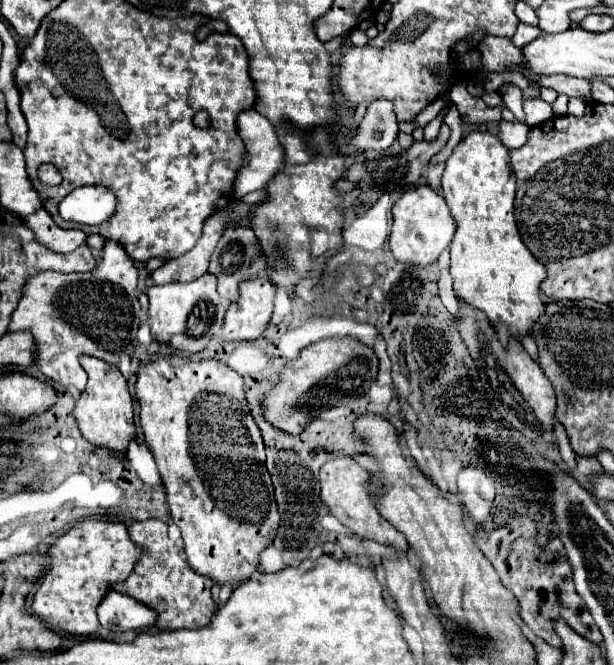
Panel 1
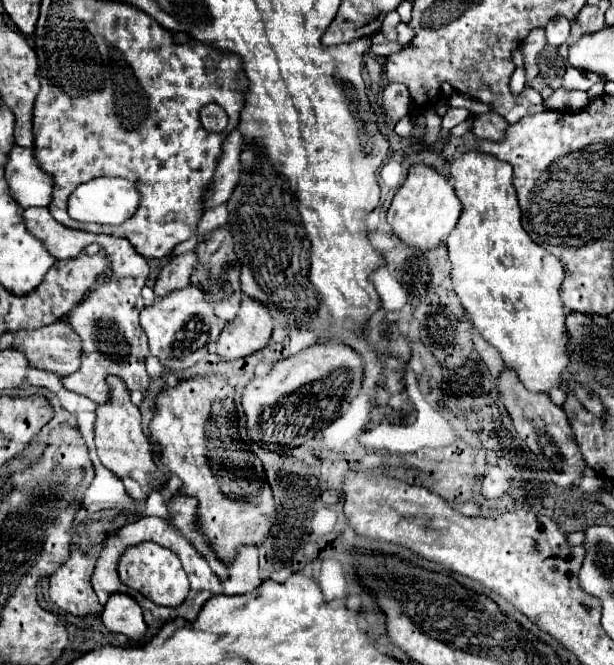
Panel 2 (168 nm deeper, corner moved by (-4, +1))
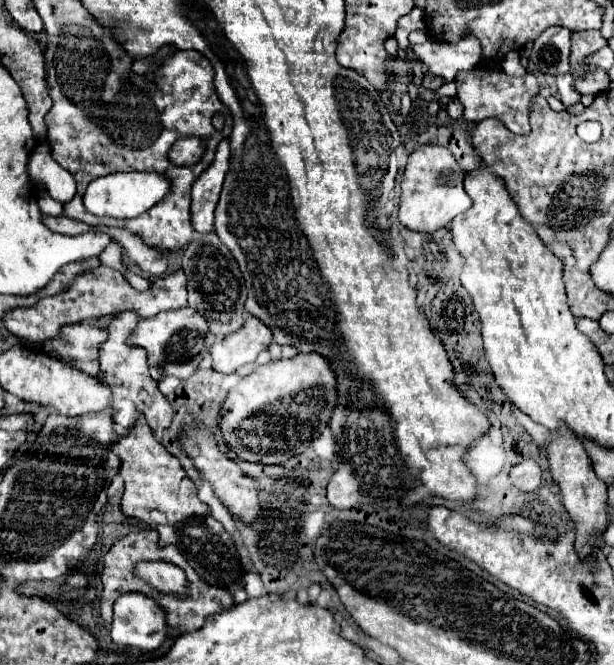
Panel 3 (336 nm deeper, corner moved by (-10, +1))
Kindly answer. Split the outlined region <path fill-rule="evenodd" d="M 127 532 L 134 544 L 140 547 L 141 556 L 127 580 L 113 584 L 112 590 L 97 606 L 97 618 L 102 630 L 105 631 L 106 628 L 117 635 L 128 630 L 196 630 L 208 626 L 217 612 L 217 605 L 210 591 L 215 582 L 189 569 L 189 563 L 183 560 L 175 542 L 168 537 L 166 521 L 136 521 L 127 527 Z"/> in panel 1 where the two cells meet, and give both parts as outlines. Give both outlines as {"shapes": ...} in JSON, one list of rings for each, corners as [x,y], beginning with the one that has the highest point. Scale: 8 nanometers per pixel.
{"shapes":[[[[136,521],[127,527],[127,532],[134,544],[140,547],[141,556],[127,580],[113,584],[111,589],[152,608],[157,614],[156,628],[160,631],[196,630],[208,626],[217,612],[210,591],[215,582],[189,569],[189,563],[183,560],[175,542],[168,537],[166,521]]],[[[113,590],[97,606],[97,618],[102,630],[106,628],[114,635],[128,630],[142,632],[156,628],[157,624],[157,614],[152,608]]]]}

